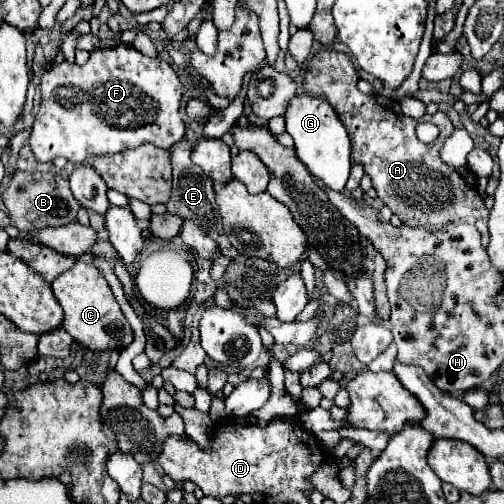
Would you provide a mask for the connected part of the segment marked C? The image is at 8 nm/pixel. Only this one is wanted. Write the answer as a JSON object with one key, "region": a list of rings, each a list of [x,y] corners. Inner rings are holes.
{"region":[[[76,260],[76,264],[62,272],[54,282],[52,282],[52,292],[56,300],[60,302],[64,310],[64,324],[62,328],[84,348],[88,350],[114,350],[118,346],[128,346],[132,342],[132,328],[122,316],[122,310],[104,280],[102,272],[86,264],[82,260]]]}

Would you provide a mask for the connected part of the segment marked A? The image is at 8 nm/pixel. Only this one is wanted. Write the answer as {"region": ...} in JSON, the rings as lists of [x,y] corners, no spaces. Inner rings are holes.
{"region":[[[320,50],[306,62],[306,70],[308,72],[302,86],[304,92],[322,96],[334,106],[336,114],[350,134],[350,162],[364,166],[364,172],[372,178],[378,198],[402,220],[402,224],[440,230],[450,222],[468,222],[474,224],[482,234],[482,244],[488,244],[488,208],[476,194],[476,176],[470,172],[470,178],[464,178],[458,170],[446,166],[438,156],[444,140],[454,130],[444,112],[438,110],[433,115],[425,114],[425,121],[435,124],[440,134],[434,142],[422,144],[416,138],[418,120],[404,116],[400,110],[400,102],[382,94],[364,96],[358,92],[358,70],[348,54],[336,50]]]}

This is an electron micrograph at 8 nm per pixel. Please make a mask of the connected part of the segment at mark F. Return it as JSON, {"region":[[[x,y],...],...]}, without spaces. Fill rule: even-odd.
{"region":[[[130,44],[96,48],[84,66],[56,64],[42,76],[42,102],[30,134],[30,148],[38,162],[64,156],[72,164],[88,156],[116,154],[142,142],[170,150],[184,138],[186,126],[180,116],[182,82],[174,68],[138,52]]]}

